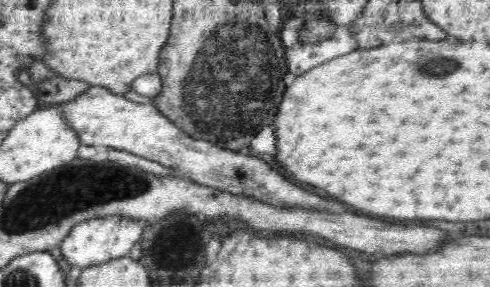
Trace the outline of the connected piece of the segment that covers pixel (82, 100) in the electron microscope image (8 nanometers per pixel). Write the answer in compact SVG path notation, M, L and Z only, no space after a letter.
M91 85L89 90L77 100L58 103L63 107L69 125L78 132L83 145L106 146L117 150L132 152L172 168L175 176L191 178L197 184L219 188L224 193L251 197L252 200L273 205L276 208L321 208L331 210L331 202L303 188L291 184L279 172L269 168L261 158L241 156L235 150L218 146L212 140L195 138L181 127L175 126L154 103L131 102L121 94L115 94L103 86Z

